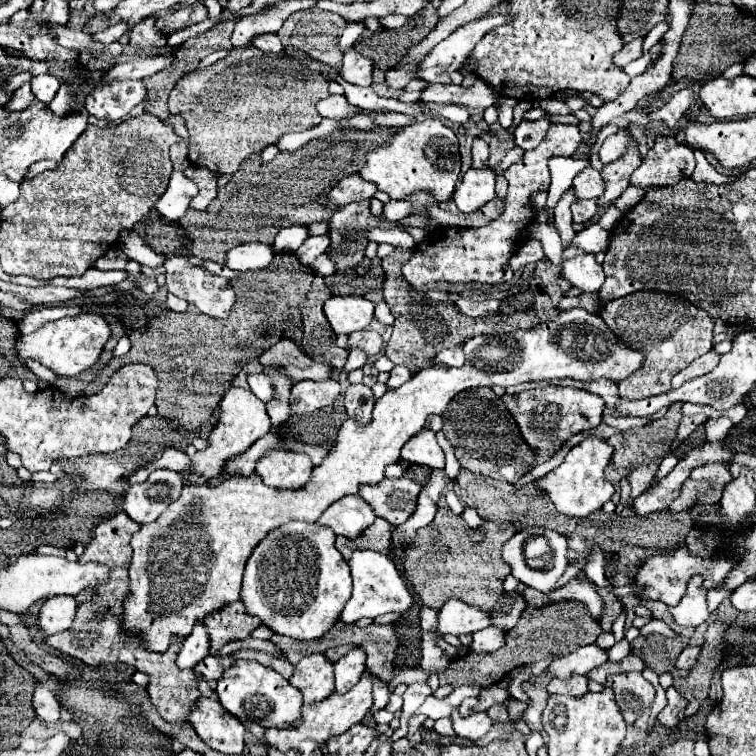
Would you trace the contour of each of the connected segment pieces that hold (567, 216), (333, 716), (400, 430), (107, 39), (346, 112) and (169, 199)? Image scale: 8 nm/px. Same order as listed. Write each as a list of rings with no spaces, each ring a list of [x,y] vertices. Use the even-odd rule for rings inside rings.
[[[569,187],[563,195],[561,195],[561,199],[557,201],[557,205],[555,205],[555,227],[559,229],[559,233],[561,233],[561,239],[563,239],[563,247],[567,247],[569,245],[569,241],[571,241],[571,237],[575,235],[575,231],[573,231],[573,221],[571,221],[571,209],[569,209],[569,205],[575,201],[577,197],[575,197],[575,189],[573,187]]]
[[[367,669],[361,675],[361,681],[355,687],[351,687],[347,693],[331,693],[325,701],[303,705],[303,709],[301,709],[303,717],[293,727],[269,729],[265,735],[265,741],[285,753],[289,749],[301,749],[305,743],[315,747],[315,745],[325,743],[327,737],[331,737],[331,735],[345,733],[349,727],[361,723],[363,717],[367,715],[367,711],[373,707],[373,677],[375,675]]]
[[[569,309],[561,311],[559,317],[551,323],[539,323],[531,329],[517,329],[503,335],[475,335],[463,345],[463,353],[467,357],[463,367],[449,367],[449,365],[431,365],[419,373],[415,373],[407,383],[397,389],[387,389],[387,393],[375,403],[373,419],[367,425],[357,423],[355,419],[347,419],[341,429],[335,447],[327,453],[325,461],[313,467],[311,479],[303,489],[273,489],[263,483],[257,473],[249,477],[231,475],[223,477],[219,485],[193,485],[189,491],[183,489],[181,497],[171,503],[155,523],[143,525],[131,541],[133,547],[133,565],[129,569],[131,577],[131,595],[125,599],[125,613],[123,623],[129,631],[137,631],[141,639],[145,639],[147,649],[151,651],[165,651],[171,645],[171,637],[187,637],[193,629],[197,619],[205,619],[211,611],[233,603],[239,599],[241,591],[241,575],[245,561],[249,559],[255,545],[269,533],[271,529],[299,519],[299,521],[317,521],[319,515],[333,505],[337,499],[357,493],[361,485],[375,485],[383,479],[383,469],[391,463],[399,461],[401,447],[405,441],[423,429],[427,415],[441,415],[449,401],[473,387],[511,387],[525,381],[545,381],[545,379],[597,379],[605,377],[613,383],[629,377],[643,361],[639,351],[631,351],[623,347],[617,337],[607,331],[607,325],[599,315],[593,315],[585,309]]]
[[[115,25],[115,27],[109,27],[109,29],[101,31],[101,33],[95,33],[93,37],[95,37],[97,41],[103,41],[103,43],[113,43],[113,41],[117,41],[127,29],[129,29],[129,25]]]
[[[329,95],[327,99],[321,99],[317,103],[317,111],[321,117],[335,119],[335,121],[343,121],[343,119],[349,119],[349,117],[361,113],[361,109],[351,105],[345,95]]]
[[[173,171],[167,191],[155,203],[155,209],[169,221],[179,221],[189,209],[189,201],[195,197],[197,185],[183,173]]]

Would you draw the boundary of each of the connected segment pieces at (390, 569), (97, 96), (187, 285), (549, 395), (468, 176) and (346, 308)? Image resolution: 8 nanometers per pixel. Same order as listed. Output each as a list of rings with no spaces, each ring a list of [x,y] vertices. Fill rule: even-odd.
[[[357,549],[349,559],[349,567],[351,567],[351,577],[353,577],[353,593],[341,613],[341,619],[345,623],[353,623],[361,617],[375,619],[385,613],[405,613],[411,609],[413,595],[407,589],[407,583],[403,581],[401,573],[397,571],[397,567],[389,555],[379,553],[379,551]]]
[[[141,79],[111,81],[87,95],[85,109],[99,119],[119,121],[125,115],[129,115],[129,111],[137,107],[145,99],[145,95],[147,95],[147,87]]]
[[[169,257],[165,261],[165,271],[167,289],[173,295],[197,305],[211,317],[229,315],[236,297],[226,278],[213,275],[199,266],[189,265],[185,257]]]
[[[549,385],[543,389],[531,389],[515,395],[505,393],[501,399],[509,413],[515,417],[525,441],[537,455],[547,455],[559,449],[561,443],[567,441],[571,435],[597,427],[601,423],[601,413],[605,407],[599,395],[561,385]]]
[[[491,167],[467,169],[453,193],[453,201],[461,213],[473,213],[495,197],[495,173]]]
[[[335,295],[325,301],[325,315],[335,333],[353,333],[367,329],[373,321],[375,303],[357,295]]]

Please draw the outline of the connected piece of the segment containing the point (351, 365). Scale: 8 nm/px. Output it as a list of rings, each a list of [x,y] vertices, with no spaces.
[[[353,349],[349,352],[347,362],[344,370],[349,373],[358,368],[362,368],[367,363],[368,357],[364,351],[360,349]]]

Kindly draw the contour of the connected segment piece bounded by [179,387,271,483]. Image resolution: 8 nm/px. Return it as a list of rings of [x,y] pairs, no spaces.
[[[231,387],[223,395],[223,399],[219,403],[219,421],[217,421],[217,425],[213,427],[213,431],[207,437],[207,447],[203,451],[197,451],[191,457],[189,471],[179,473],[181,479],[183,479],[183,483],[189,483],[191,475],[201,475],[205,481],[211,479],[211,477],[215,477],[215,475],[219,475],[225,469],[227,461],[231,461],[233,457],[245,453],[269,429],[271,429],[271,419],[267,415],[265,403],[259,397],[255,397],[255,393],[251,389]]]

